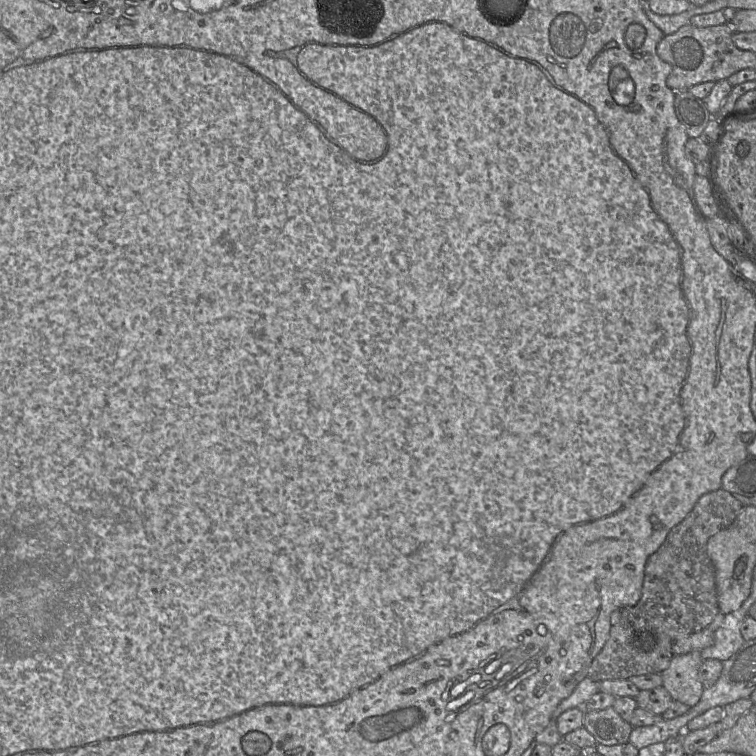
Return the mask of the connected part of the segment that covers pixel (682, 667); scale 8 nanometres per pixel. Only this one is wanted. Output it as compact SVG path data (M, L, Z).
M697 650L673 656L661 675L662 686L675 701L690 708L699 702L705 689L699 678L699 668L703 661L701 651Z

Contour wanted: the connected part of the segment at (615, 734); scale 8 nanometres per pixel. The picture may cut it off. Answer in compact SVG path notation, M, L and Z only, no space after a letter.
M613 706L597 711L586 711L583 727L594 737L598 744L612 746L625 745L633 729L614 710Z

